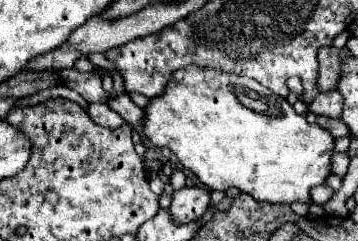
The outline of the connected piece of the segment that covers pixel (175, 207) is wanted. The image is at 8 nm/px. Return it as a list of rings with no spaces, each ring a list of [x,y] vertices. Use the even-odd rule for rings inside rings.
[[[202,186],[182,188],[172,194],[172,206],[170,206],[170,218],[174,224],[190,224],[202,218],[202,214],[210,206],[210,192]]]

